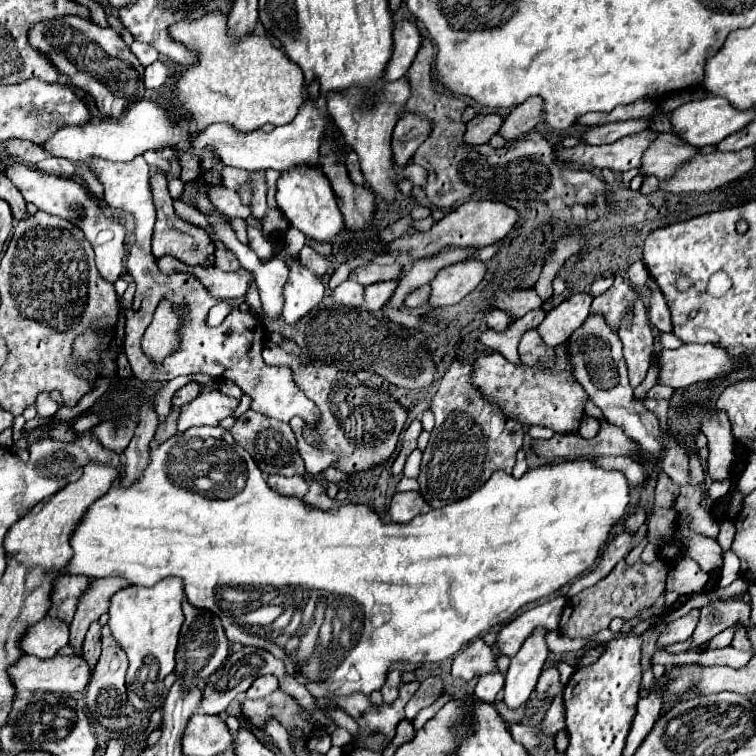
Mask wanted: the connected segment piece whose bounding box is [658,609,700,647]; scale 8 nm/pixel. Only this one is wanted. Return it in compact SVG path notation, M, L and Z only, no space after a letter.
M692 609L690 613L686 613L684 617L670 621L664 629L664 633L658 637L658 647L660 645L672 645L672 643L680 643L686 641L688 637L692 637L696 625L698 625L700 617L699 609Z

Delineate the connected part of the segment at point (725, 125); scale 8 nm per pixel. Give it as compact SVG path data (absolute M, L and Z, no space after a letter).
M710 95L710 97L700 99L700 101L686 103L686 105L678 107L676 111L672 111L672 115L670 115L672 133L676 133L676 137L684 139L692 147L716 145L722 139L726 139L730 133L736 133L738 129L746 127L752 119L754 119L754 111L752 109L750 111L738 111L726 99L720 99L716 95Z

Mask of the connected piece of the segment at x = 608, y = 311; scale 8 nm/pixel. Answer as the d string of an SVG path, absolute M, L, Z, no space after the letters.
M616 273L614 285L606 293L594 297L594 301L592 301L592 313L604 313L608 325L618 331L620 321L624 317L630 317L630 313L626 311L626 307L630 305L630 301L634 301L634 297L636 297L636 291L630 289L624 283L624 279L622 279L620 273Z

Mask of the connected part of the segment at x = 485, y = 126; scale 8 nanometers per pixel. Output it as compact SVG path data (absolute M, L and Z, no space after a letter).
M476 115L476 117L466 125L464 143L468 143L468 145L488 143L488 139L498 133L502 121L504 121L504 119L502 119L500 115Z

